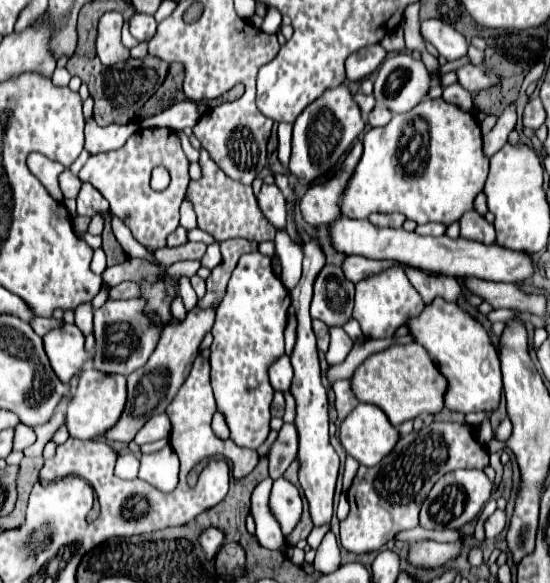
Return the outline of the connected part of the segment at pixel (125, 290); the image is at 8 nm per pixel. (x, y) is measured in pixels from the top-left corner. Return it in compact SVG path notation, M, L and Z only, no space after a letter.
M122 283L118 287L110 287L110 285L102 285L108 287L108 299L130 299L130 297L138 297L138 285L136 283Z

